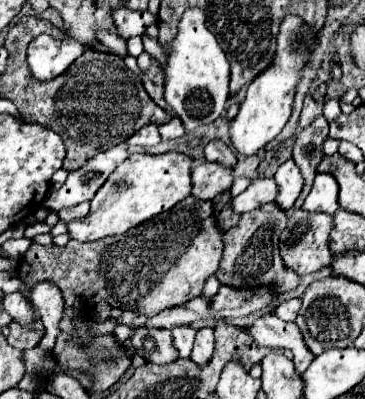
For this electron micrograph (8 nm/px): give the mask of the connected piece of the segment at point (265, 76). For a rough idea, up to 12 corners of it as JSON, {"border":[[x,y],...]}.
{"border":[[286,16],[274,64],[248,86],[230,124],[252,156],[280,134],[318,36]]}

